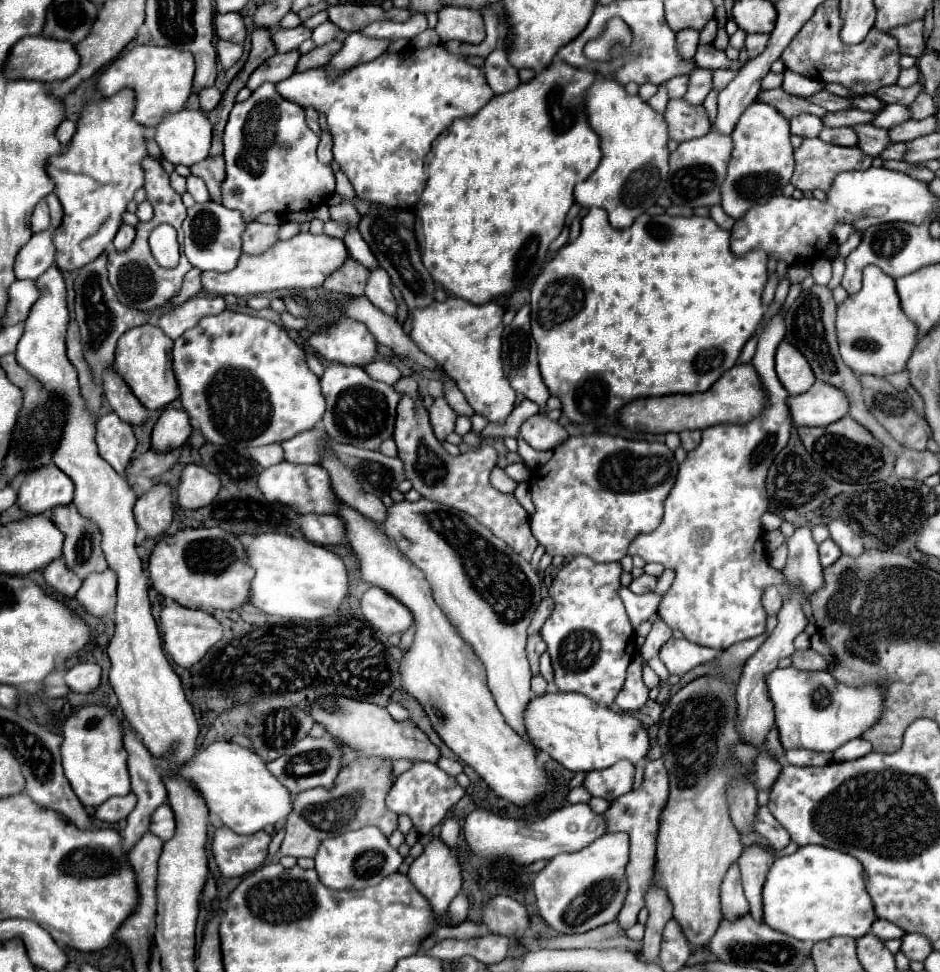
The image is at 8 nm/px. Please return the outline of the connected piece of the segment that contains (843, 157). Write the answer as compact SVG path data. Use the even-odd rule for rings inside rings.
M803 139L799 149L795 149L795 173L791 177L791 185L799 191L813 191L813 189L827 191L837 173L869 169L871 161L873 159L869 155L863 155L859 147L839 147L839 145L829 145L821 139Z

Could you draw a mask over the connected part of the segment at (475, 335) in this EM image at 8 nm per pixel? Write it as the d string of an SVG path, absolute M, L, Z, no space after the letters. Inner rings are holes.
M449 297L445 301L435 301L431 307L423 307L419 311L411 313L411 339L413 343L431 359L437 361L437 365L457 381L457 387L467 397L469 405L475 413L487 417L489 421L505 421L509 413L515 407L515 391L511 389L503 367L501 367L501 333L503 333L503 313L505 309L497 303L485 303L485 305L473 305L465 299Z

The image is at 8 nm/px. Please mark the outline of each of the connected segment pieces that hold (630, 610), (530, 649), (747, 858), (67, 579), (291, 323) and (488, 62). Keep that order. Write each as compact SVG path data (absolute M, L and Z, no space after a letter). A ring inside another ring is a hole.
M621 587L619 589L619 597L621 601L625 603L625 609L627 609L627 615L631 619L631 625L637 629L639 623L647 621L655 611L657 611L657 605L661 601L661 595L657 593L645 593L645 595L635 595L633 591L629 591L627 587Z
M533 635L527 641L527 659L531 665L531 673L539 675L539 657L545 651L545 641L541 639L541 635Z
M747 847L737 865L741 871L741 881L743 881L743 889L745 889L745 897L751 905L751 915L755 919L761 921L763 917L763 907L761 907L761 889L765 883L765 875L769 871L769 867L773 865L775 857L769 855L763 847Z
M63 557L55 559L55 563L49 563L43 571L43 577L51 589L55 589L65 597L75 597L75 593L81 587L79 577L75 577L75 573L71 573L71 569L65 567Z
M281 313L279 317L281 317L283 327L287 327L287 329L295 329L295 331L299 331L299 329L305 327L305 319L297 319L297 317L293 317L291 313Z
M495 49L487 59L485 59L485 77L487 77L487 83L491 85L491 89L497 93L497 95L503 95L507 91L513 91L515 87L519 87L519 75L517 75L517 69L509 63L507 59L507 51L505 49Z

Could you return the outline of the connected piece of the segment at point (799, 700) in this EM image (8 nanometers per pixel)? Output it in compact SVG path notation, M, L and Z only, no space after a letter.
M785 667L769 673L765 683L775 709L779 741L785 751L809 749L833 753L869 729L883 711L883 691L879 691L881 687L875 687L875 683L849 687L835 681L829 671L801 671L795 667Z

